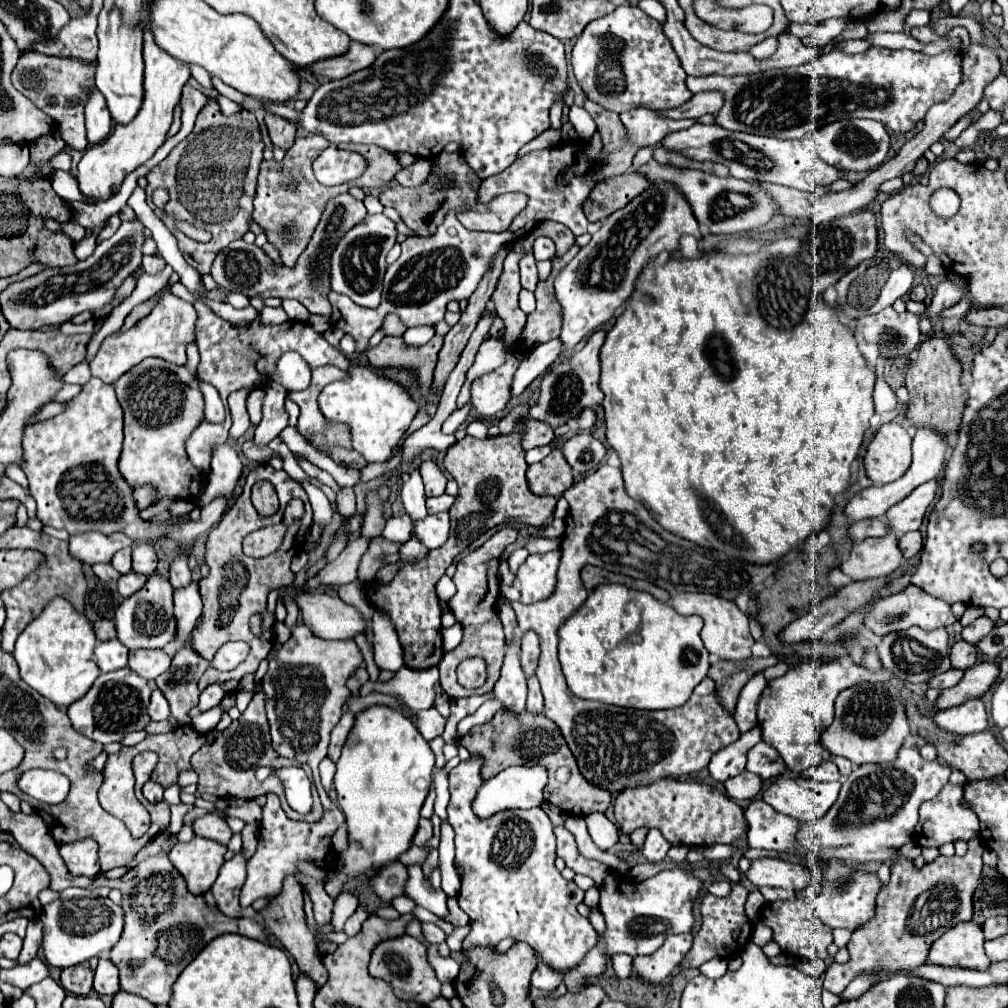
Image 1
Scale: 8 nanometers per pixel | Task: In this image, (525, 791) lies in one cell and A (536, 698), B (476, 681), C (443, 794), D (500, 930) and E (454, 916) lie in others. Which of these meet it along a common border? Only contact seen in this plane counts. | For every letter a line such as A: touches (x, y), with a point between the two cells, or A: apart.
A: apart
B: apart
C: apart
D: touches (495, 813)
E: apart

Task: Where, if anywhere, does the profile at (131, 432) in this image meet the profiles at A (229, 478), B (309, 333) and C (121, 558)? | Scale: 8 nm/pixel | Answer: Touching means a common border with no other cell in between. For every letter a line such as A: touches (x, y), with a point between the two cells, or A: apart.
A: touches (201, 488)
B: touches (198, 361)
C: apart

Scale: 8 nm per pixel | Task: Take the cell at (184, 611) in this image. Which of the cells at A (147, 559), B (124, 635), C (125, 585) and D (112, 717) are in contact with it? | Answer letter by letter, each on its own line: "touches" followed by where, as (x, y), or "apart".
A: apart
B: touches (174, 614)
C: apart
D: apart

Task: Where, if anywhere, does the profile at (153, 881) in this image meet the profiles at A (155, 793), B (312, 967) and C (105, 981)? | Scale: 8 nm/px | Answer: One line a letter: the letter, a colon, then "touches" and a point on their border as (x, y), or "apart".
A: apart
B: touches (263, 924)
C: touches (116, 968)

